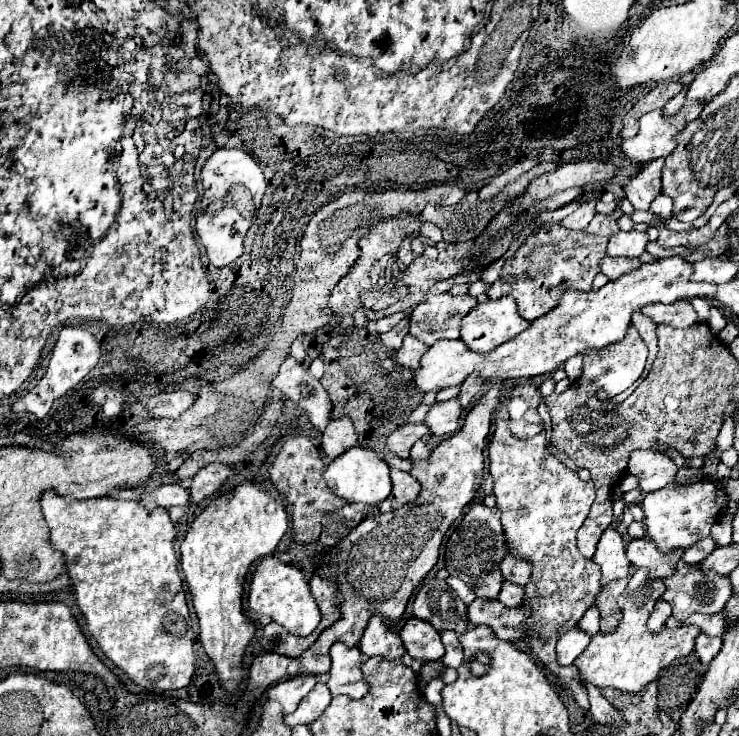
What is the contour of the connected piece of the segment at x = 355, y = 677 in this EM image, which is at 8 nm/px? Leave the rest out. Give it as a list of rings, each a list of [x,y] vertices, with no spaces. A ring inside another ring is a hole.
[[[336,642],[330,648],[332,656],[332,668],[330,668],[330,680],[328,688],[332,696],[346,694],[350,698],[362,698],[368,694],[368,682],[362,676],[362,664],[364,656],[360,656],[360,648],[346,646],[342,642]]]

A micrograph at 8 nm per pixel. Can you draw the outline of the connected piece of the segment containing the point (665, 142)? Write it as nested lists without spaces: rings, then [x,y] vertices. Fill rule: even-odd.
[[[690,100],[674,116],[664,116],[664,110],[662,108],[648,112],[646,116],[640,118],[640,132],[634,138],[630,138],[630,140],[622,140],[622,146],[620,148],[622,148],[624,156],[630,162],[642,162],[642,164],[644,162],[650,162],[650,160],[656,160],[660,156],[668,156],[676,148],[676,136],[686,128],[688,122],[696,120],[702,114],[704,106],[706,106],[706,100]]]

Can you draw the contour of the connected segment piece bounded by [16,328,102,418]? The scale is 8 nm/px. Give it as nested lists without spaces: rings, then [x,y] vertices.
[[[64,328],[60,332],[60,338],[58,338],[56,346],[54,346],[54,354],[50,358],[48,370],[46,370],[44,378],[26,396],[18,398],[16,410],[20,410],[20,414],[28,412],[28,414],[34,414],[36,418],[44,418],[48,414],[52,402],[56,398],[60,398],[62,394],[66,394],[68,390],[72,390],[98,364],[100,354],[102,354],[100,342],[98,342],[98,338],[90,330],[84,330],[84,328]]]

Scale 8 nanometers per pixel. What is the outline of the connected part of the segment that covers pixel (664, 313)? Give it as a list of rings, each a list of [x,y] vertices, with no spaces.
[[[676,300],[676,304],[646,304],[640,312],[656,324],[670,324],[674,328],[688,328],[698,322],[696,310],[688,300]]]

